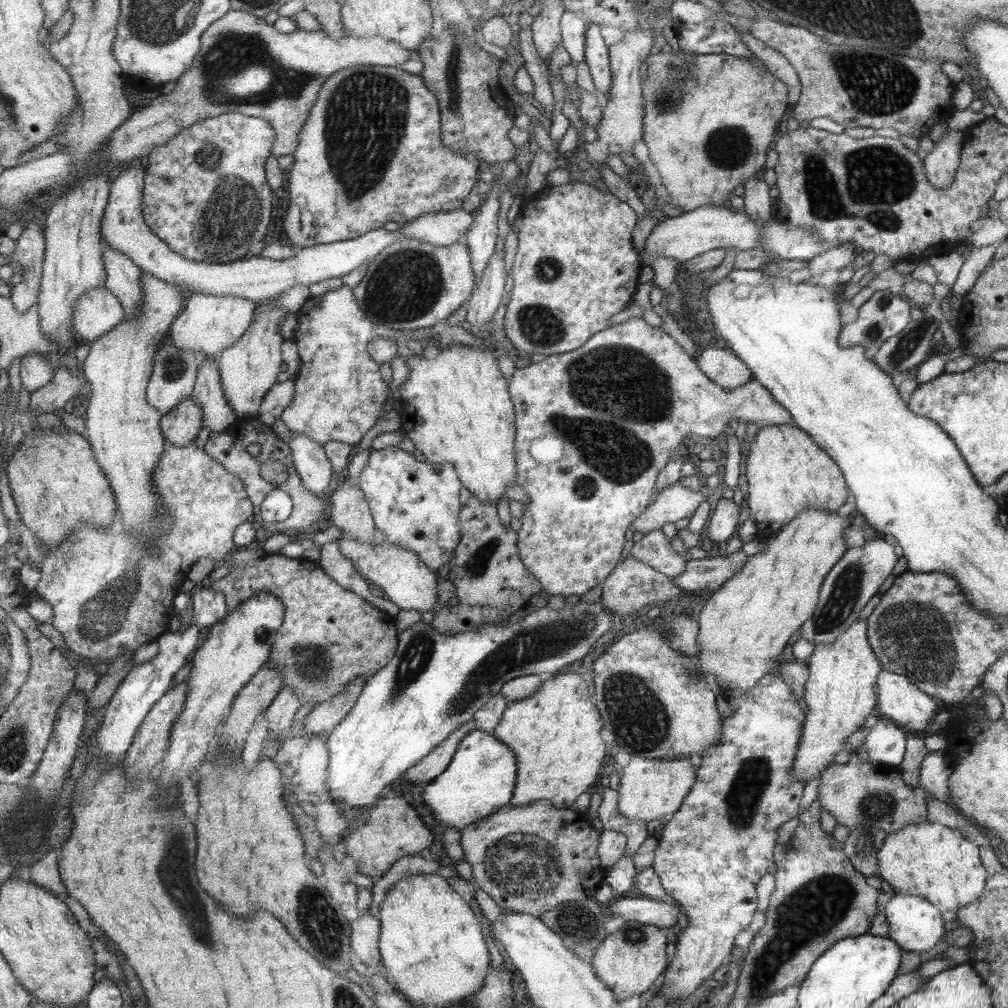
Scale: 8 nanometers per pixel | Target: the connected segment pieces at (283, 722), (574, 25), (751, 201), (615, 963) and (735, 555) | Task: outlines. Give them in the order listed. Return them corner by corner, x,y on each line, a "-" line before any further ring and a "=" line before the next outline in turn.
281,688
271,705
266,708
268,733
273,733
280,739
288,738
289,728
299,707
300,704
297,696
294,696
293,689
=
563,11
560,16
561,45
568,52
571,62
584,60
583,34
588,21
580,13
=
760,174
743,184
740,195
744,203
744,212
748,214
750,220
756,222
756,224
762,224
762,222
771,220
769,216
771,210
769,187
=
626,920
616,931
609,931
595,949
590,965
596,976
612,990
618,1002
634,994
644,998
645,990
665,970
665,935
657,927
=
737,550
726,557
687,559
685,568
671,582
681,590
692,593
715,592
725,580
743,569
747,556

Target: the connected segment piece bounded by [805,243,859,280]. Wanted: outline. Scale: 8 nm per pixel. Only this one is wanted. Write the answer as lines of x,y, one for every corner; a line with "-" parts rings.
843,243
839,247
822,252
817,257
805,260
808,264
806,268
810,273
810,280
815,280
827,270
840,271
847,264
851,264
858,254
859,251
851,244

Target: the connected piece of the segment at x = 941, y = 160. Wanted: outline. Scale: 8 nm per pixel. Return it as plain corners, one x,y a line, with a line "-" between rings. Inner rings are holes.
949,129
939,137
939,141
933,142
931,151
922,159
927,179
933,187
947,187
955,179
965,137
966,132

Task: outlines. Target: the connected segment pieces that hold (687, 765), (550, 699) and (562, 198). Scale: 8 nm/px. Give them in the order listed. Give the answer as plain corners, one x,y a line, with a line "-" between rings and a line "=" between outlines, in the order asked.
631,757
624,768
618,768
619,782
617,793
617,812
630,822
641,820
649,822
658,818
672,816
679,810
681,803
687,798
692,784
696,782
695,769
691,760
643,759
=
563,673
543,681
538,692
505,707
502,718
492,733
512,750
516,757
516,786
509,805
517,806
545,799
558,809
567,809
575,798
589,788
599,777
599,768
605,757
605,744
599,738
599,716
589,702
587,690
581,688
583,679
576,673
=
583,181
569,182
563,185
546,186
538,196
531,195
527,201
522,201
522,207
519,217
514,221
516,225
517,235
517,253
513,260
511,271
511,280
513,288
506,297
506,312
504,314
502,329
507,340
513,347
519,351
521,356
531,356
533,354
542,354
545,357
550,355
564,354
572,352
577,348
584,347
591,336
599,331
604,331
609,327
609,318
617,312
621,312
631,301
636,293
638,286
638,272
641,271
642,265
637,256
637,252
633,250
631,244
631,232
635,226
634,210
628,206
625,201
617,200
613,193
603,193
596,189
593,184
589,185

